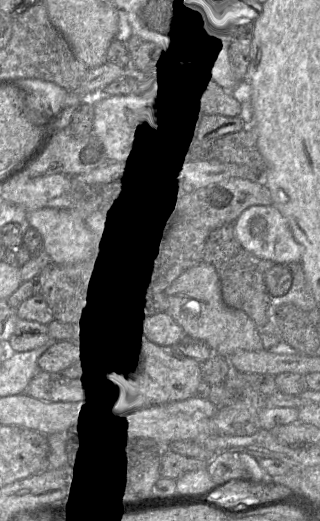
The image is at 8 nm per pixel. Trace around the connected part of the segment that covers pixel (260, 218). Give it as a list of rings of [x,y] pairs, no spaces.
[[[255,205],[244,210],[234,222],[234,232],[242,249],[258,258],[278,263],[301,262],[301,245],[295,240],[288,220],[273,205]]]

